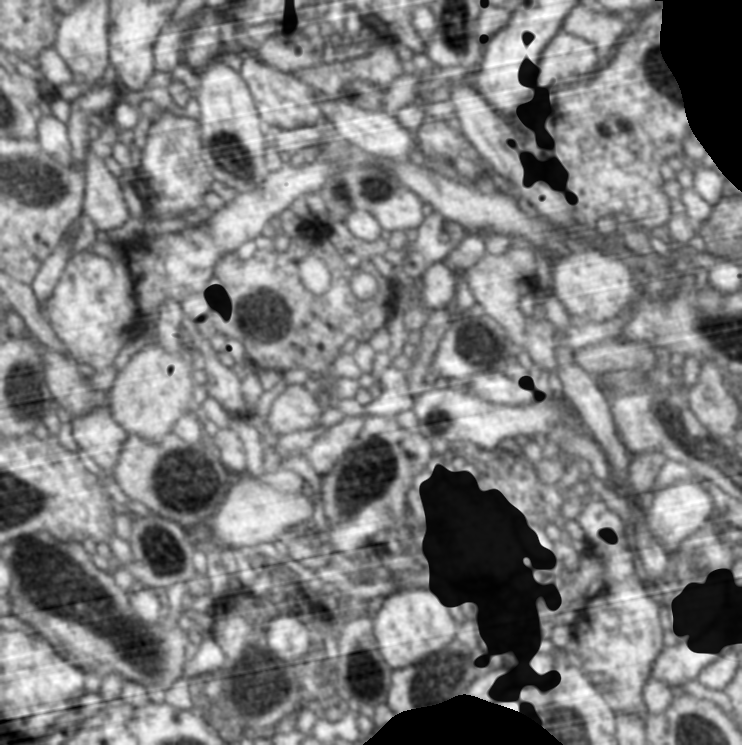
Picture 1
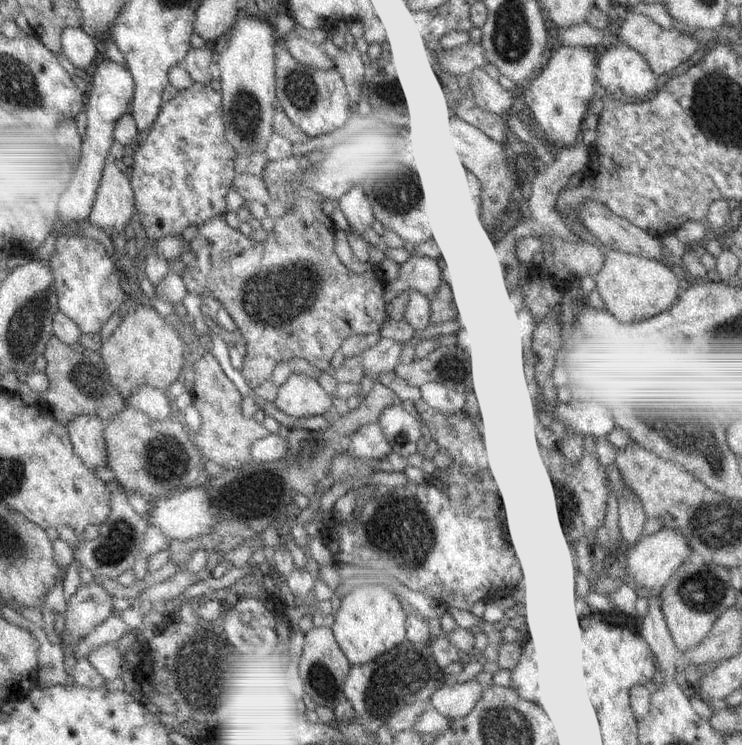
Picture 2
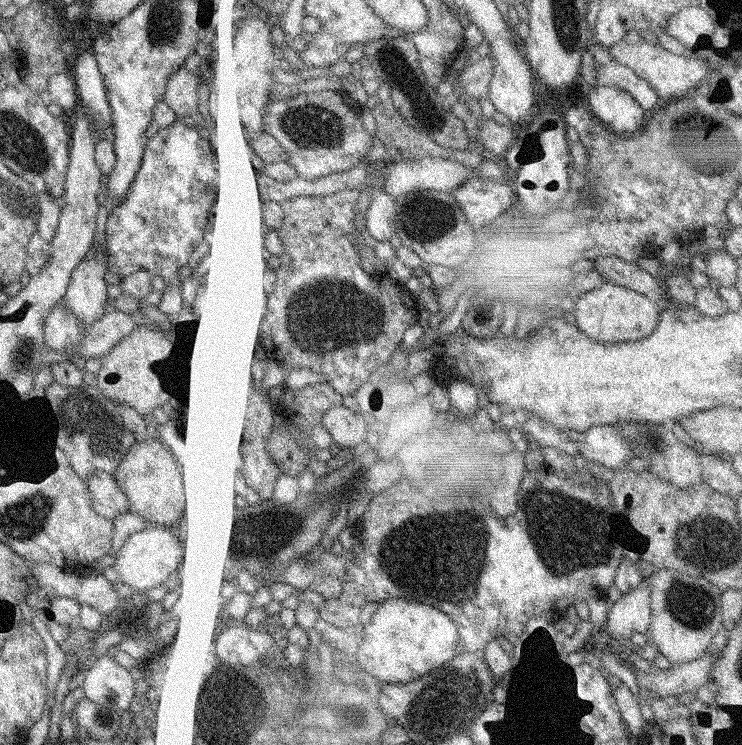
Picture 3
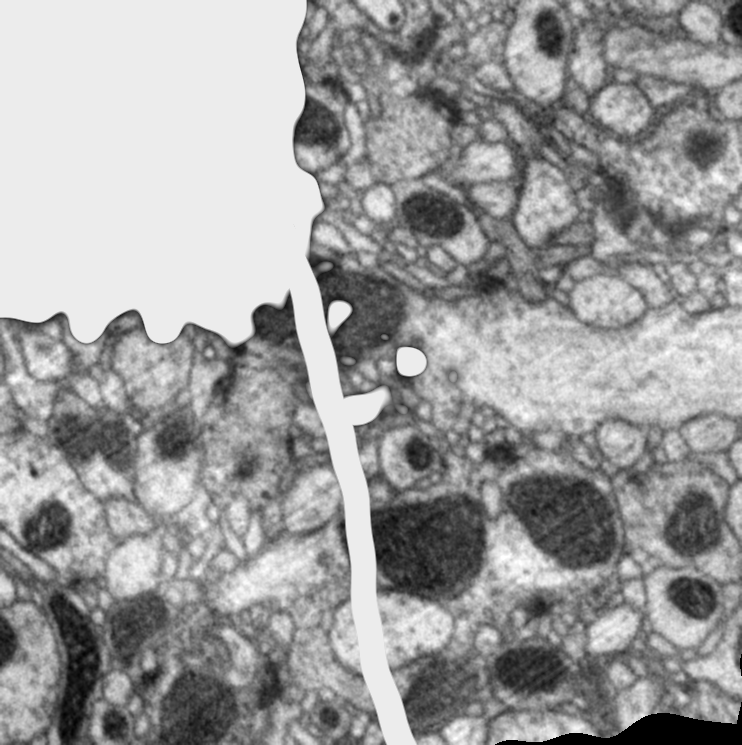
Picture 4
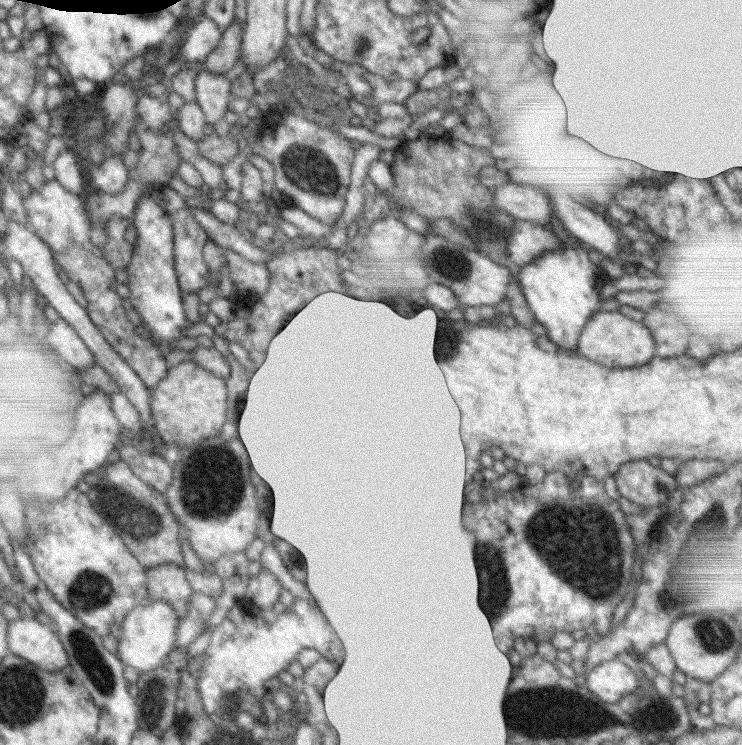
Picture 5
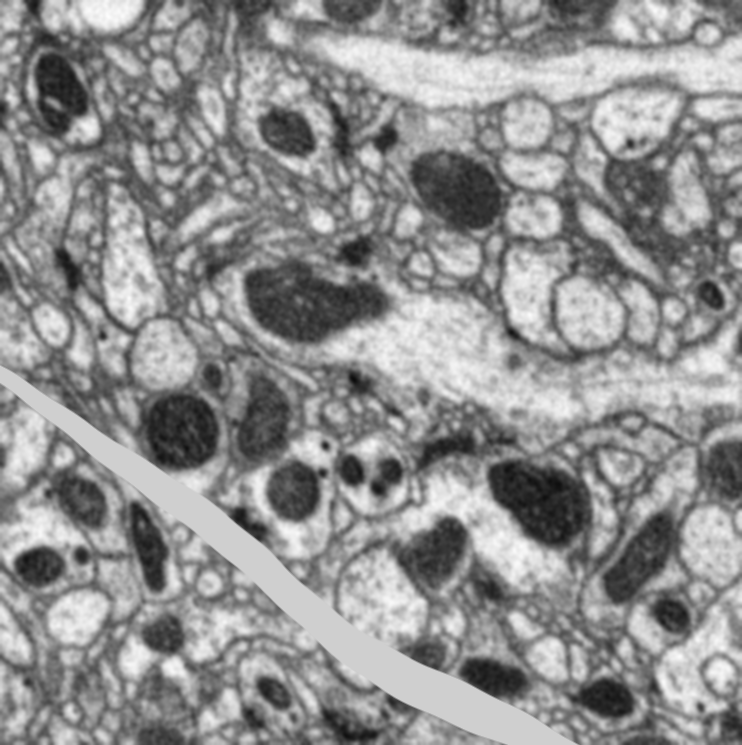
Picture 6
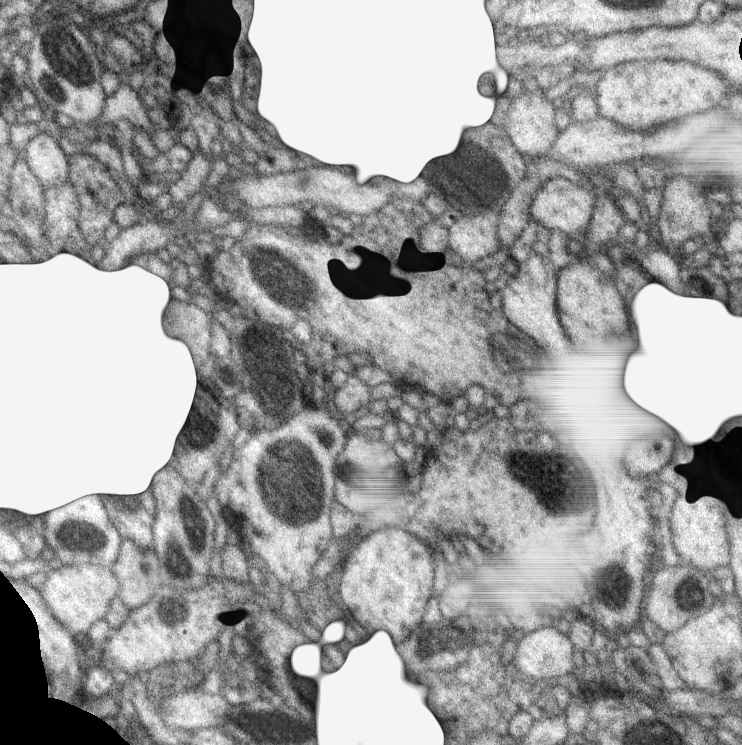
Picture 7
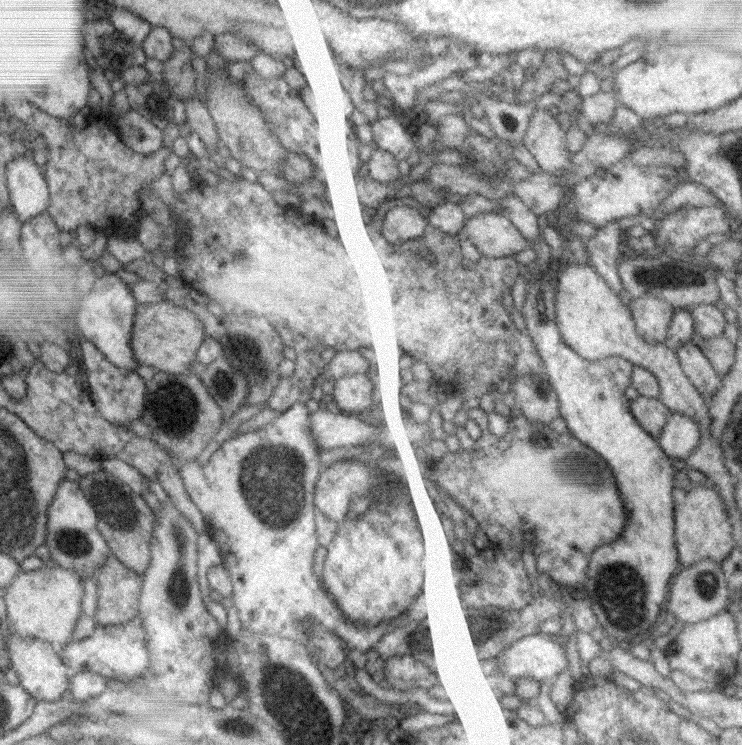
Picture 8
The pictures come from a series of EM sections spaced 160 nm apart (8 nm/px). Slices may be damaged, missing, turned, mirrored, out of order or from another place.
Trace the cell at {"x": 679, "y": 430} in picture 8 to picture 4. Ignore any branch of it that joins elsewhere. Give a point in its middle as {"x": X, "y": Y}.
{"x": 621, "y": 444}

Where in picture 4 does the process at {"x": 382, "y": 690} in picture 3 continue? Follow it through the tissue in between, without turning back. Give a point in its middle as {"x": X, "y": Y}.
{"x": 433, "y": 688}

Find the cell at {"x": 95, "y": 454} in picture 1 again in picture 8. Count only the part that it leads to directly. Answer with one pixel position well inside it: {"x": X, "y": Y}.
{"x": 118, "y": 590}

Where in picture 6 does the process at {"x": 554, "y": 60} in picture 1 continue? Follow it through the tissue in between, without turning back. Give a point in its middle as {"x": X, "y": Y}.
{"x": 634, "y": 122}

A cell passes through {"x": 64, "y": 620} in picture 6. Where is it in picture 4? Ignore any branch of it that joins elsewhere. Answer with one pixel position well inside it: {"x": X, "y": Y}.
{"x": 132, "y": 571}

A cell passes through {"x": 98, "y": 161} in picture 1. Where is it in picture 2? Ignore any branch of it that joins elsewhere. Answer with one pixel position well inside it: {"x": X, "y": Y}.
{"x": 113, "y": 206}

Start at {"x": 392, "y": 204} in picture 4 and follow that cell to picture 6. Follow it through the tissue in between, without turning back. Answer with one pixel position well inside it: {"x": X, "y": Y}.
{"x": 361, "y": 202}

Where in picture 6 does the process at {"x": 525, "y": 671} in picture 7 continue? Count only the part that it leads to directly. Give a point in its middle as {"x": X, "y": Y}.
{"x": 547, "y": 659}

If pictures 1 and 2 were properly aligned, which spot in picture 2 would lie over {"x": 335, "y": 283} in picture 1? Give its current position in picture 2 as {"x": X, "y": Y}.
{"x": 333, "y": 285}

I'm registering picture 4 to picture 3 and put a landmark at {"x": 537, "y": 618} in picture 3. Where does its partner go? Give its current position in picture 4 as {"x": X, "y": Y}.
{"x": 533, "y": 614}

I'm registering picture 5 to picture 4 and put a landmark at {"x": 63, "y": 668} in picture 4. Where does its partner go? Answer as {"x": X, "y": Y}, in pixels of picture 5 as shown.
{"x": 103, "y": 724}

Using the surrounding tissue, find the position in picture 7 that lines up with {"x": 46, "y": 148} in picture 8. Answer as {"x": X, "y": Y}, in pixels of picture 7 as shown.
{"x": 61, "y": 144}

